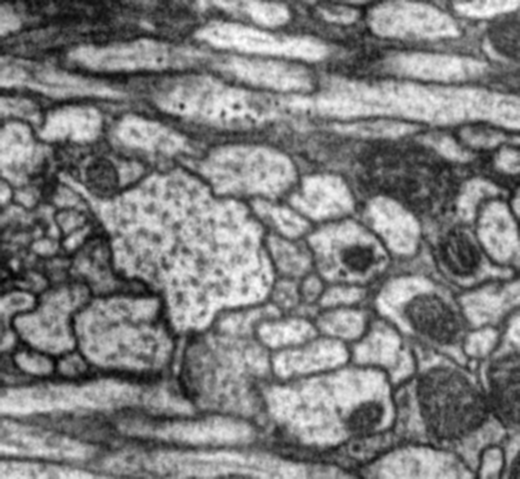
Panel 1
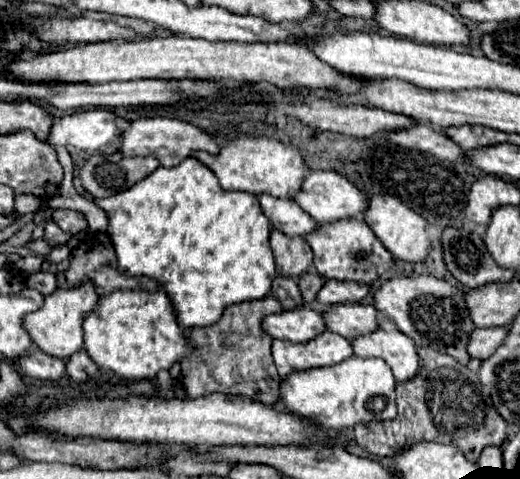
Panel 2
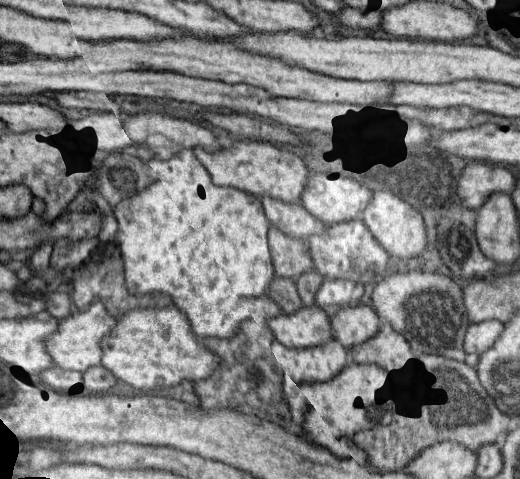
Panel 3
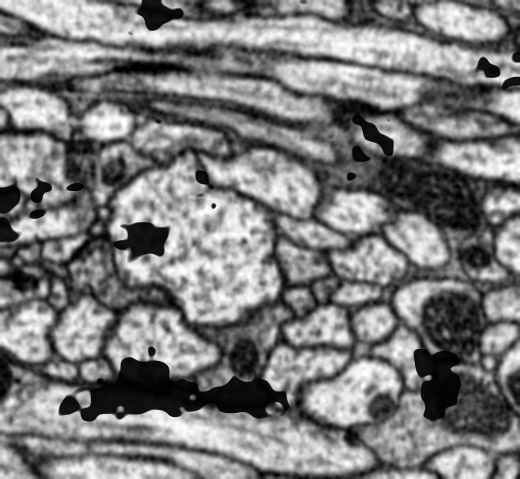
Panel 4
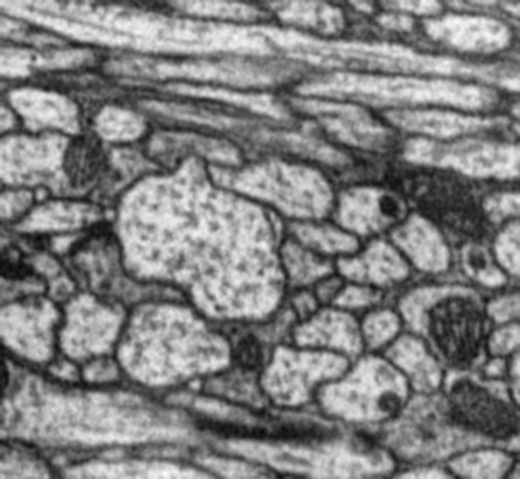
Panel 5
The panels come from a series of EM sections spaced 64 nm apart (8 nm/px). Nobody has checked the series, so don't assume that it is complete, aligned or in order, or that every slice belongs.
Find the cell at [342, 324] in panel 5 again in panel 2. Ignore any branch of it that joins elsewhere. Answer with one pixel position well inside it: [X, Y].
[298, 325]

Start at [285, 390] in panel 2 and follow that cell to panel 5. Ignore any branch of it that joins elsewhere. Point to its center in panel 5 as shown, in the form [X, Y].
[374, 390]

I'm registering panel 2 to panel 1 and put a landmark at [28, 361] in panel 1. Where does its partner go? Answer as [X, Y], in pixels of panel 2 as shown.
[30, 361]

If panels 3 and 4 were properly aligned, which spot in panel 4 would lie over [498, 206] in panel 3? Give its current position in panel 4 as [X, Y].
[514, 222]

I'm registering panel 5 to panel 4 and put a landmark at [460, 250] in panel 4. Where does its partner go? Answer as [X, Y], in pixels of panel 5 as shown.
[456, 251]

